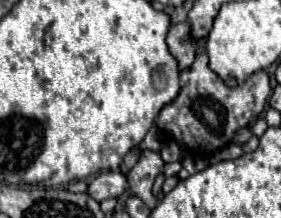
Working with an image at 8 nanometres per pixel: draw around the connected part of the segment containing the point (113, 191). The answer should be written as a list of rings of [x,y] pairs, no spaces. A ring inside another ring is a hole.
[[[107,171],[107,173],[97,175],[89,183],[89,191],[87,193],[93,195],[93,199],[103,201],[103,199],[109,199],[109,197],[119,197],[127,187],[129,187],[129,183],[127,183],[127,177],[123,173]]]

